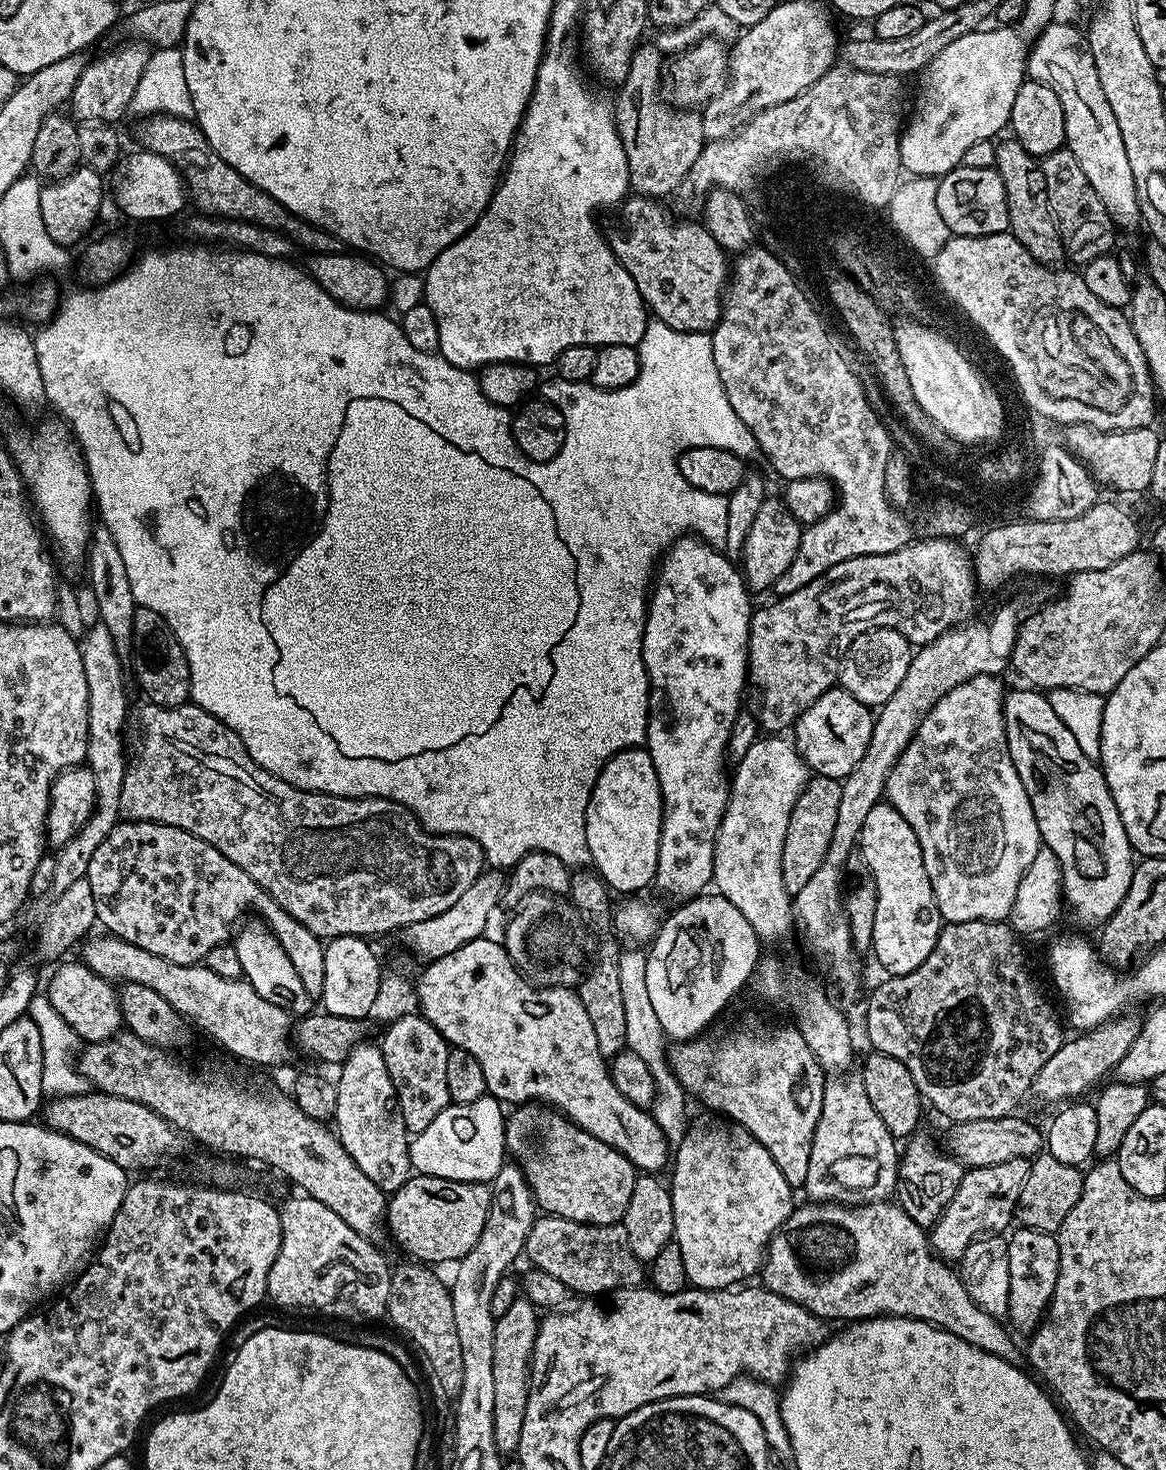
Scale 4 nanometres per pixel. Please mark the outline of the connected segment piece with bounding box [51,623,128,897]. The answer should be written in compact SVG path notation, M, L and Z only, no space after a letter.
M102 623L91 625L82 636L82 664L86 670L86 686L88 687L88 754L86 757L86 767L94 774L96 779L96 808L90 814L86 826L70 838L55 853L54 862L54 886L51 895L58 897L62 890L66 890L74 882L85 879L90 866L90 858L94 858L94 850L102 846L106 834L110 834L112 827L121 819L120 795L122 794L122 782L126 771L126 740L124 744L124 723L128 720L128 692L124 689L124 668L122 658L114 646L114 638L110 638L110 630Z

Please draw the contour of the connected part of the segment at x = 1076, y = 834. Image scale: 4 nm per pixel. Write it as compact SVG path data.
M1023 687L1017 692L1009 691L1004 698L1004 729L1010 758L1018 770L1018 778L1022 778L1022 786L1026 786L1043 847L1049 848L1060 863L1063 903L1072 907L1078 923L1100 926L1112 917L1114 910L1118 910L1122 898L1126 898L1130 890L1134 849L1122 826L1118 806L1114 806L1104 769L1093 757L1082 754L1074 734L1066 730L1066 722L1054 714L1054 706L1050 706L1047 695L1043 691Z

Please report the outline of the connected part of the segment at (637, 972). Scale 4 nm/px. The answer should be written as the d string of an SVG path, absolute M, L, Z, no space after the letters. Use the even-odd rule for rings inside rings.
M621 951L618 962L618 979L622 986L622 1003L626 1009L626 1048L638 1054L646 1066L650 1066L650 1074L654 1078L656 1098L650 1109L652 1117L658 1122L662 1134L669 1145L675 1146L686 1138L686 1130L690 1123L688 1116L688 1100L680 1079L672 1072L669 1045L664 1045L666 1034L662 1030L662 1022L658 1022L658 1014L654 1014L654 1006L650 1003L650 993L646 986L647 955L641 952Z

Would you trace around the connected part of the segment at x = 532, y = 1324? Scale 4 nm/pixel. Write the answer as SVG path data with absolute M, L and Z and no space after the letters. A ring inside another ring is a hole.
M517 1298L506 1314L496 1317L494 1326L494 1442L502 1454L518 1453L522 1422L526 1418L528 1373L532 1362L538 1309L526 1298Z

